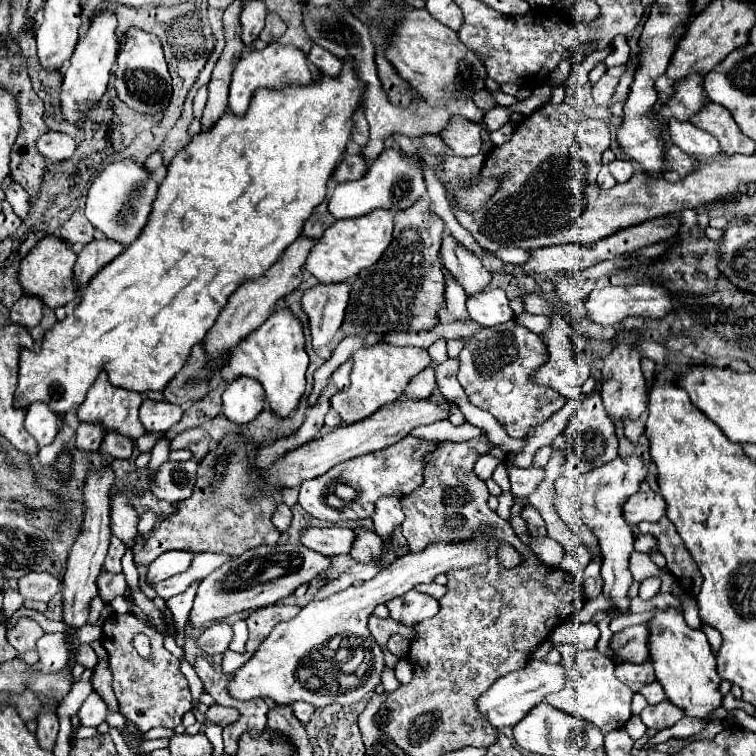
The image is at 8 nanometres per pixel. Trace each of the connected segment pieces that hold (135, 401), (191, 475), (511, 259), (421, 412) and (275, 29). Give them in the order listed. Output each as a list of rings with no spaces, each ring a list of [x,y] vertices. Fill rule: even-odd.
[[[105,371],[99,373],[97,381],[93,383],[93,387],[87,391],[87,397],[83,401],[83,405],[77,409],[77,417],[79,421],[89,421],[89,423],[103,423],[107,431],[117,431],[121,435],[127,435],[131,439],[139,439],[143,435],[147,435],[147,431],[143,429],[141,421],[139,421],[139,407],[143,403],[143,395],[137,391],[125,391],[121,387],[113,387],[109,383],[109,377]]]
[[[189,459],[183,463],[167,461],[159,467],[157,479],[151,485],[151,491],[157,499],[177,503],[177,501],[191,497],[195,481],[197,481],[197,461],[195,459]]]
[[[513,247],[503,249],[503,251],[495,253],[495,255],[505,263],[527,263],[531,259],[531,251],[529,249],[513,249]]]
[[[421,399],[421,401],[405,401],[405,403],[391,403],[389,407],[383,407],[381,411],[377,411],[377,415],[371,415],[369,419],[363,419],[361,423],[341,425],[341,427],[325,433],[323,437],[315,439],[313,443],[307,443],[307,447],[299,447],[297,451],[285,455],[283,459],[279,459],[269,469],[267,483],[269,483],[269,487],[277,487],[277,483],[299,487],[305,479],[319,477],[319,475],[327,473],[331,467],[335,467],[337,463],[355,459],[359,455],[375,453],[379,449],[385,449],[385,447],[393,445],[393,443],[397,443],[399,439],[403,439],[417,425],[427,425],[427,423],[447,419],[447,417],[449,417],[449,403],[443,405],[443,407],[431,405],[425,399]]]
[[[267,13],[267,19],[265,19],[265,29],[261,31],[259,39],[265,41],[265,43],[273,43],[277,39],[281,39],[281,35],[285,33],[287,25],[281,21],[281,17],[277,13]]]

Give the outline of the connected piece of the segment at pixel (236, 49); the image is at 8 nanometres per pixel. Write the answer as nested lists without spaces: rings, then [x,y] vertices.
[[[233,1],[223,15],[223,25],[225,25],[225,49],[213,69],[211,81],[209,81],[209,99],[201,117],[203,129],[209,129],[215,125],[221,113],[227,111],[227,95],[229,95],[229,83],[231,83],[231,73],[241,59],[243,51],[243,41],[241,41],[241,25],[239,25],[239,13],[243,9],[241,1]]]

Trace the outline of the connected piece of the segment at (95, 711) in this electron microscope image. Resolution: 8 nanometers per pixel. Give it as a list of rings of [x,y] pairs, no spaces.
[[[93,691],[93,693],[85,699],[85,703],[83,703],[83,707],[79,709],[77,717],[79,717],[79,721],[81,721],[83,727],[97,727],[99,723],[105,721],[105,709],[107,709],[107,705],[105,705],[103,699]]]

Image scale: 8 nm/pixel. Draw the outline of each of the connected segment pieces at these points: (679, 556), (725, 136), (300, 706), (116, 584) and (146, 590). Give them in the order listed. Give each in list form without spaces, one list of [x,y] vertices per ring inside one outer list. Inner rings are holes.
[[[665,517],[661,519],[661,523],[639,523],[637,529],[641,535],[651,535],[657,541],[659,551],[667,559],[667,571],[673,577],[677,577],[683,589],[689,591],[691,595],[699,595],[701,583],[703,583],[701,573],[691,553],[685,549],[683,539],[677,535],[677,529],[673,527],[673,523]]]
[[[707,101],[705,111],[699,111],[691,119],[691,123],[695,127],[711,133],[713,137],[717,137],[721,143],[721,149],[727,155],[733,155],[733,153],[751,155],[755,151],[755,141],[741,133],[741,129],[737,127],[737,123],[729,115],[729,111],[725,111],[725,107],[721,107],[721,105]]]
[[[295,703],[291,705],[293,707],[293,713],[297,715],[297,719],[305,725],[309,721],[309,717],[315,713],[315,707],[313,705],[307,705],[307,703]]]
[[[101,573],[101,579],[99,579],[99,595],[101,595],[101,599],[105,603],[109,603],[117,595],[125,595],[125,593],[127,593],[127,583],[125,583],[125,575],[123,573],[117,573],[117,575]]]
[[[136,565],[137,571],[139,571],[139,587],[141,591],[150,599],[154,599],[157,597],[156,591],[151,587],[148,586],[148,582],[146,579],[147,568],[143,566]]]

